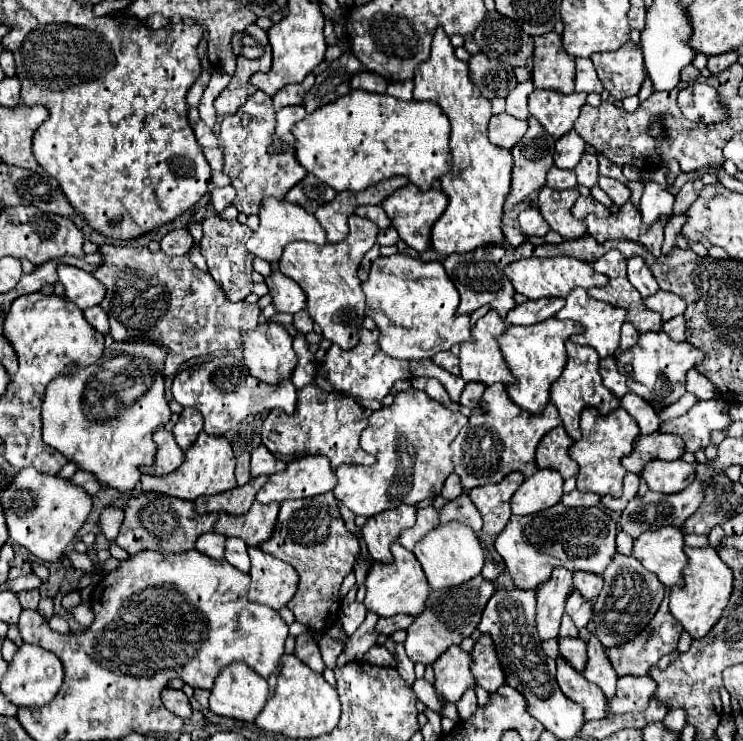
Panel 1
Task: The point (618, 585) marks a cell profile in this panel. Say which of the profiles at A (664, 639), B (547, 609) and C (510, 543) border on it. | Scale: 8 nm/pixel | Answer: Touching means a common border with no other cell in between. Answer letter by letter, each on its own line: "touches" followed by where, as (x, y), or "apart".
A: touches (644, 627)
B: apart
C: touches (609, 564)

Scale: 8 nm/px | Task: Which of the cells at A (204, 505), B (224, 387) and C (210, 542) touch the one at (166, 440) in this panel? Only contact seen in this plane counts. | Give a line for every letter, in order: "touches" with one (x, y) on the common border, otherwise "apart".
A: apart
B: apart
C: apart

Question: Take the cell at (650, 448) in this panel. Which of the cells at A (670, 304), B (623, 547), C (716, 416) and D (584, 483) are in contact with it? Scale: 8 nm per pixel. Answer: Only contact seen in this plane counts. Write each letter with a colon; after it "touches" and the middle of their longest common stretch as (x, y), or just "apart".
A: apart
B: apart
C: touches (675, 434)
D: touches (627, 454)

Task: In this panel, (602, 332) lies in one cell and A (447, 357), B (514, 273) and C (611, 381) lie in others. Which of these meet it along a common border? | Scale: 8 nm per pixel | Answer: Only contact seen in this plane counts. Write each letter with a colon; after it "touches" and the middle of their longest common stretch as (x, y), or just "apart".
A: apart
B: touches (574, 289)
C: touches (607, 356)

